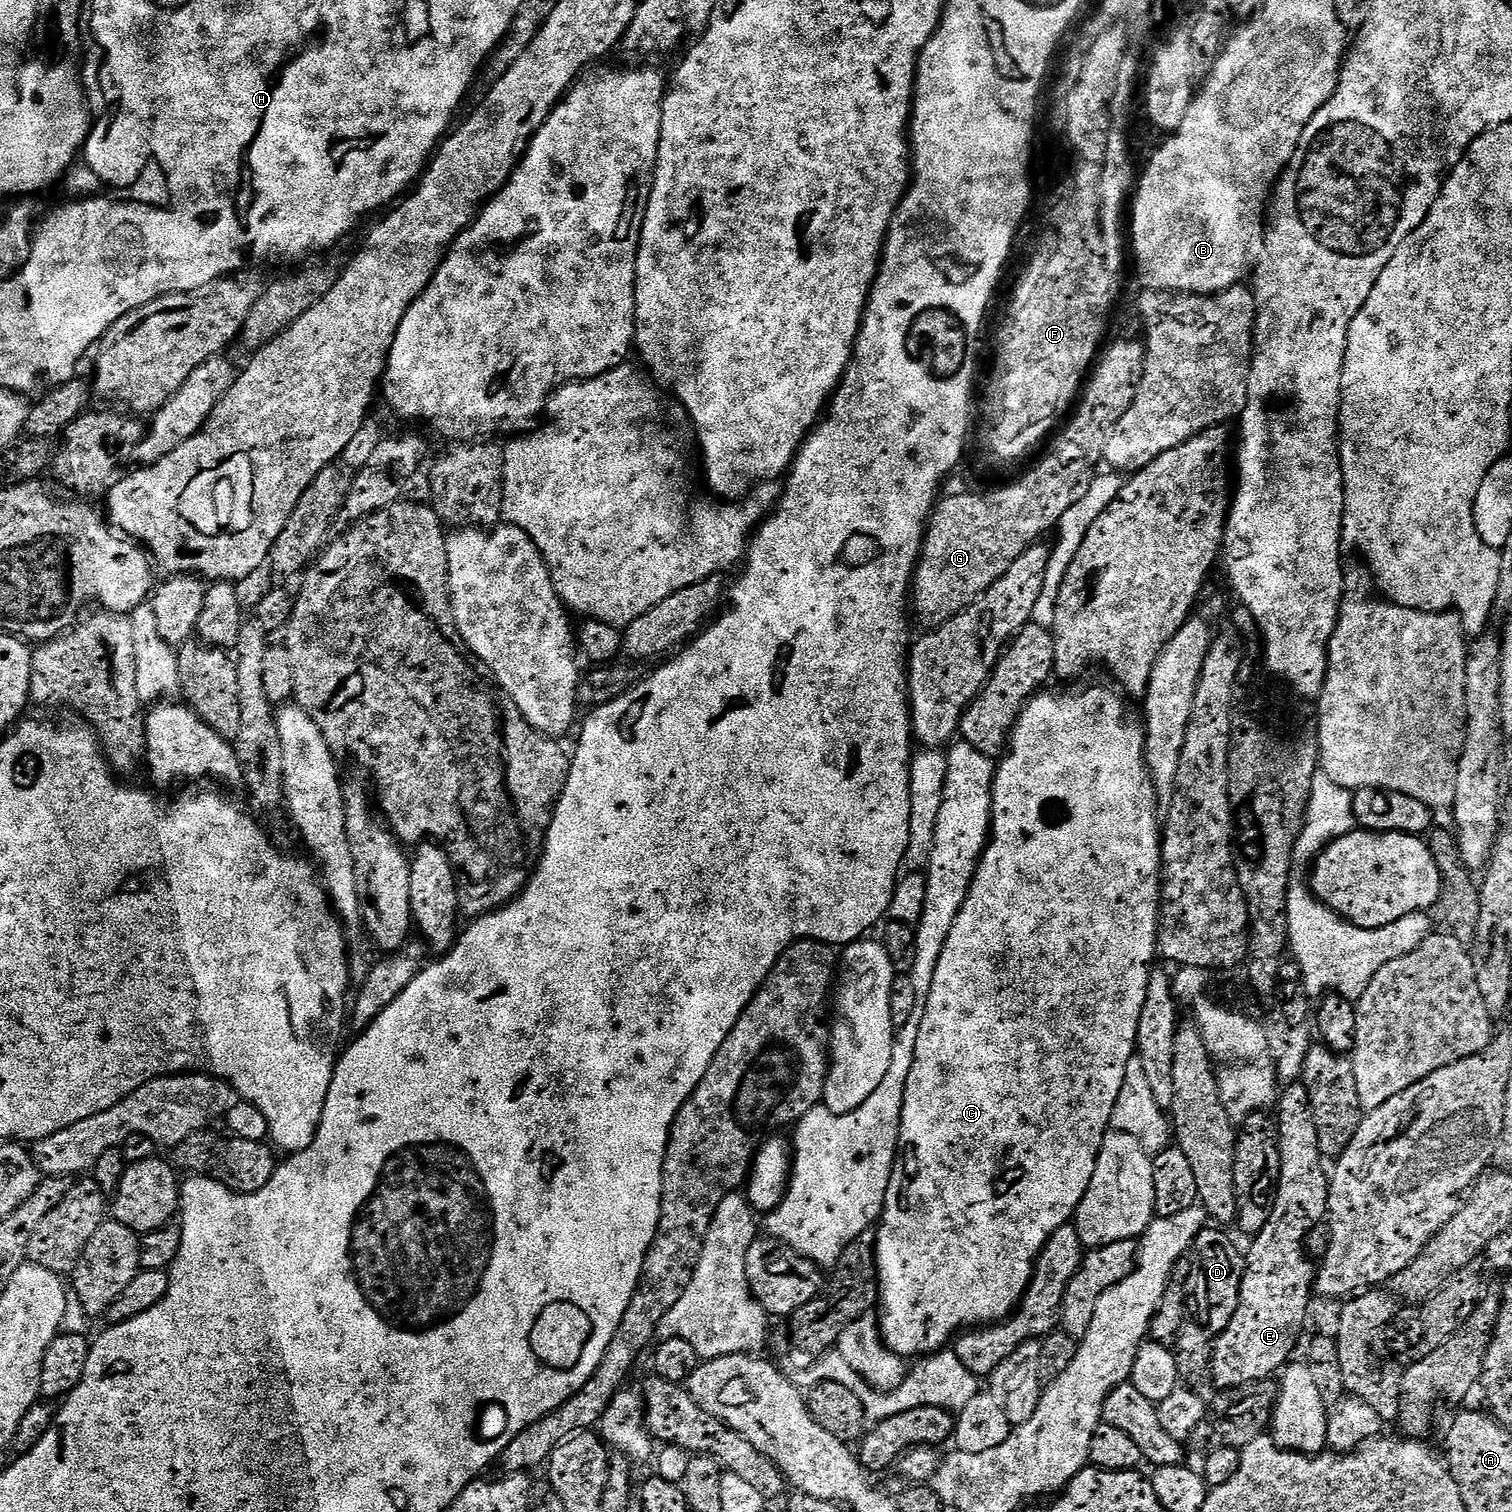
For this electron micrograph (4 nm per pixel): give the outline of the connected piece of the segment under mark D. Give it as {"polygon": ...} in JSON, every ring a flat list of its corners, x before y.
{"polygon":[[1205,1228,1196,1235,1189,1249,1189,1276,1185,1280,1189,1307,1194,1308,1193,1319,1208,1336,1220,1336,1238,1310,1241,1280,1244,1277,1244,1256,1221,1229]]}

